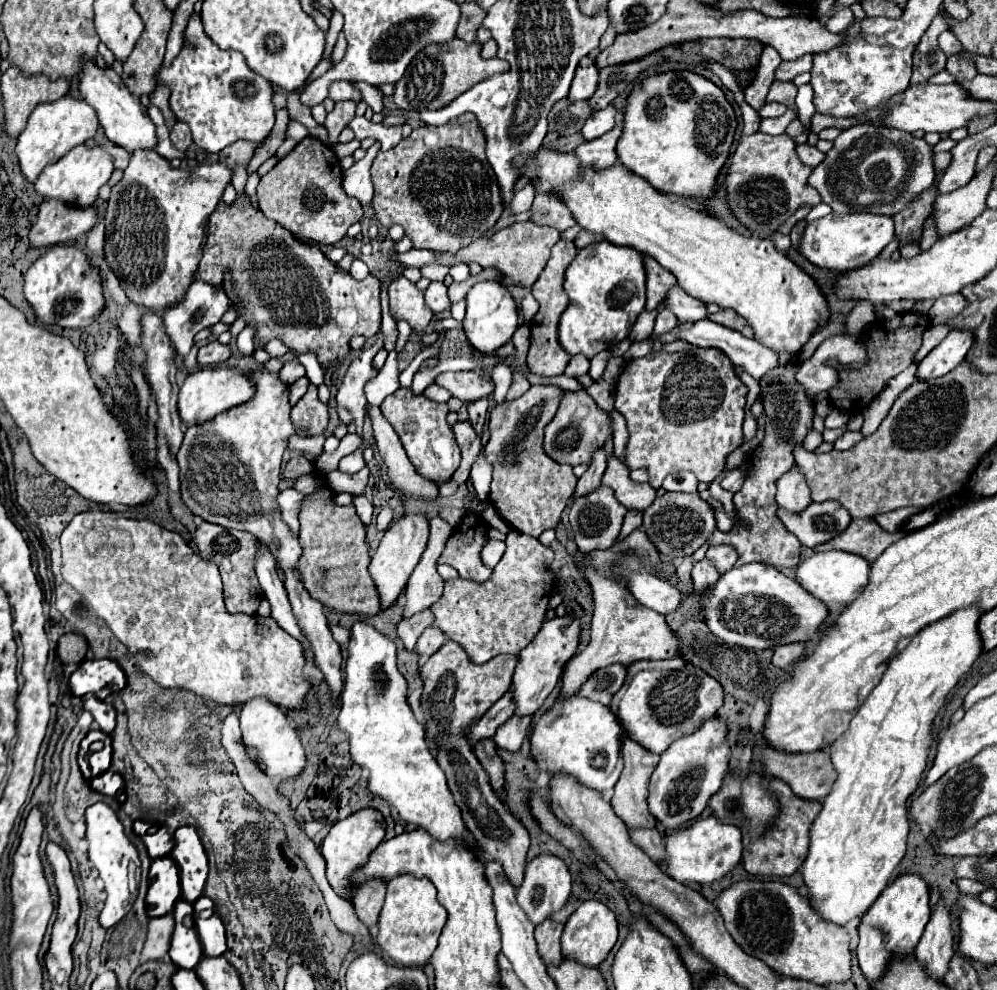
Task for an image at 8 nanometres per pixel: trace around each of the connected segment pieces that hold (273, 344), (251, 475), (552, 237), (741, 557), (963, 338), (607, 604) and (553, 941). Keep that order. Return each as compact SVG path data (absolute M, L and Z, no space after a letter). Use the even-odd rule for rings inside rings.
M274 339L274 341L268 341L268 343L266 343L266 351L268 351L272 357L284 357L290 349L284 345L284 341Z
M254 371L252 379L256 383L256 395L226 413L216 415L208 423L194 425L184 433L182 447L178 451L180 465L180 485L184 505L208 523L216 523L228 529L240 529L256 535L264 545L270 545L276 565L284 571L284 587L288 591L292 609L298 617L298 625L306 629L306 635L316 653L316 665L324 673L326 683L332 689L332 697L338 699L342 691L342 671L340 671L340 645L334 641L322 603L310 597L304 589L296 563L302 555L298 537L288 529L280 517L280 507L276 503L282 455L288 449L288 439L292 435L306 437L308 431L294 427L290 421L288 385L270 371Z
M532 221L526 223L512 223L500 231L496 231L490 239L480 237L478 241L474 241L474 245L468 245L466 249L460 249L456 255L452 253L434 253L434 251L426 251L426 249L410 249L408 253L396 253L392 259L406 265L406 267L424 267L428 263L442 263L442 265L450 265L450 263L470 263L476 261L482 267L494 267L500 273L500 283L502 285L518 285L518 287L532 287L538 279L538 275L542 273L546 261L550 259L550 251L552 247L560 241L560 233L556 229L550 229L548 225L536 225Z
M782 363L760 381L760 397L764 401L764 413L768 417L766 421L766 437L762 445L754 451L750 465L752 473L744 481L744 487L734 493L734 509L744 519L744 523L734 523L732 531L722 533L714 531L710 537L710 545L722 545L730 543L738 551L738 565L746 565L752 561L772 565L776 569L782 567L796 567L800 561L800 541L778 521L776 517L776 481L786 473L790 467L794 467L794 455L792 447L800 441L804 441L806 433L812 427L814 409L810 405L810 399L806 397L804 389L794 381L794 373L798 371L800 363Z
M954 329L918 365L916 381L936 379L936 377L942 377L942 375L950 373L954 367L958 367L964 361L970 347L972 347L972 333L964 331L964 329Z
M590 559L584 561L584 577L588 579L590 587L592 587L592 593L594 593L594 617L592 617L592 639L588 643L588 647L584 651L580 651L578 655L574 655L566 667L564 667L564 673L562 673L562 689L558 693L558 699L568 699L572 695L578 693L578 689L586 683L588 679L588 673L594 673L596 669L600 667L608 667L612 663L622 663L622 665L630 665L634 661L640 661L640 659L668 659L668 657L676 657L678 655L678 641L674 637L674 633L670 631L670 627L666 625L664 621L664 615L640 605L632 593L620 585L618 581L614 579L608 579L604 575L600 575L592 565L590 565Z
M568 901L558 913L552 913L546 921L536 925L534 937L536 937L536 943L538 943L538 953L544 959L544 963L558 965L562 961L560 935L562 935L562 929L564 929L572 911L574 911L574 903Z

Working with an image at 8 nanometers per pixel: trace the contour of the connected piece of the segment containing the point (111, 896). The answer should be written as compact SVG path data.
M108 803L90 805L86 809L86 825L88 825L86 839L90 843L90 847L88 847L90 861L98 869L100 879L106 883L108 899L106 899L106 905L100 913L100 925L108 929L108 927L116 925L128 913L128 901L132 899L132 893L130 893L130 887L128 887L128 865L134 857L138 857L138 851L136 851L134 843L126 837L124 825L120 823L116 811Z

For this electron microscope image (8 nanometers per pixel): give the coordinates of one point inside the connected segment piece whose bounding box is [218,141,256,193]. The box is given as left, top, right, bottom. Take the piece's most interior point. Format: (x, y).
(239, 155)

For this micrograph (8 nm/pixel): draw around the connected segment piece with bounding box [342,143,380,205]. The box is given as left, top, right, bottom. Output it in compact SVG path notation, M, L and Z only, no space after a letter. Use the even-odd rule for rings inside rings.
M378 143L372 145L366 151L366 157L356 161L354 167L344 171L344 191L350 197L355 197L362 205L371 204L374 196L374 189L372 189L372 181L370 181L370 165L376 157L376 153L380 151Z

